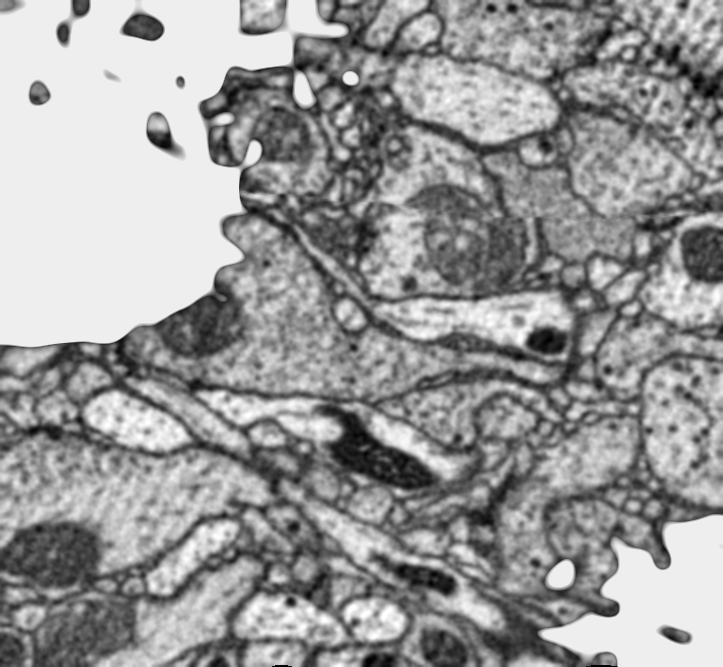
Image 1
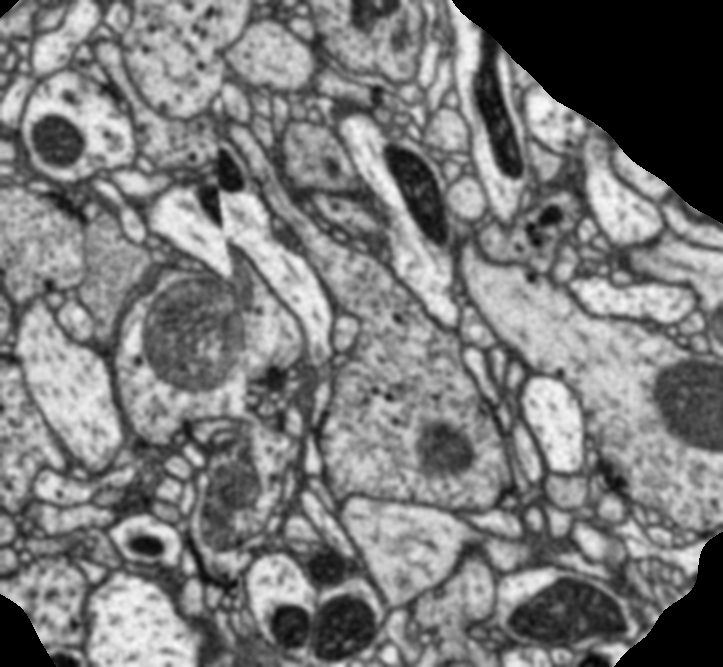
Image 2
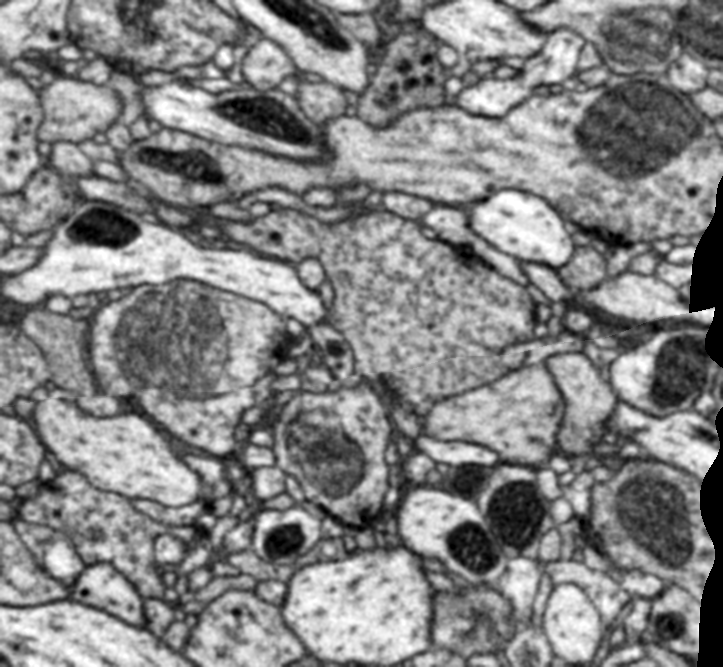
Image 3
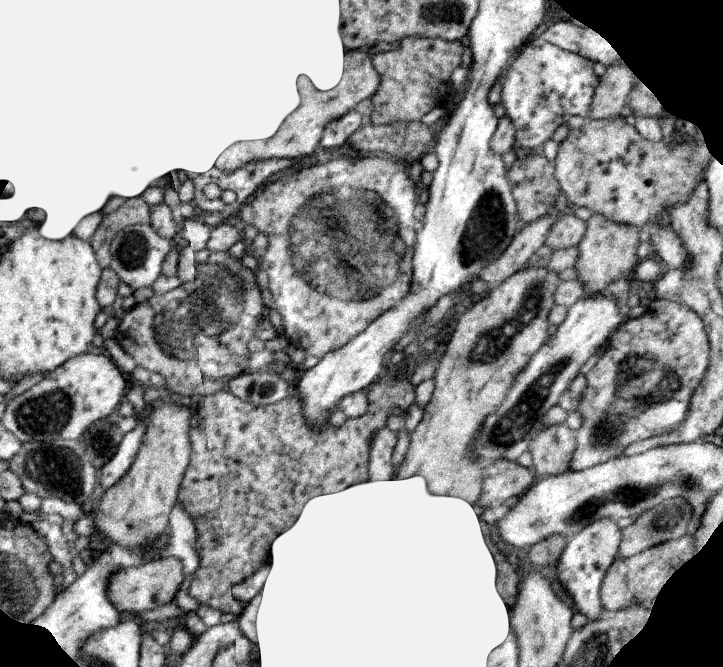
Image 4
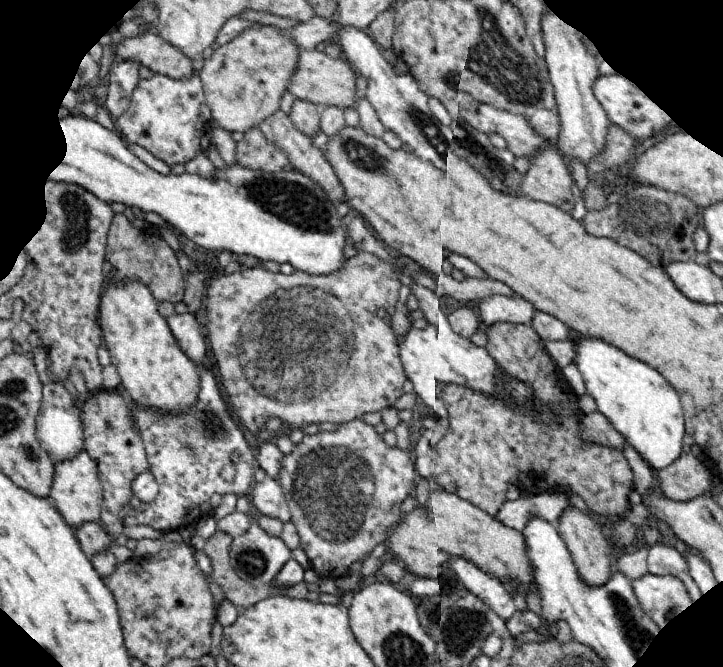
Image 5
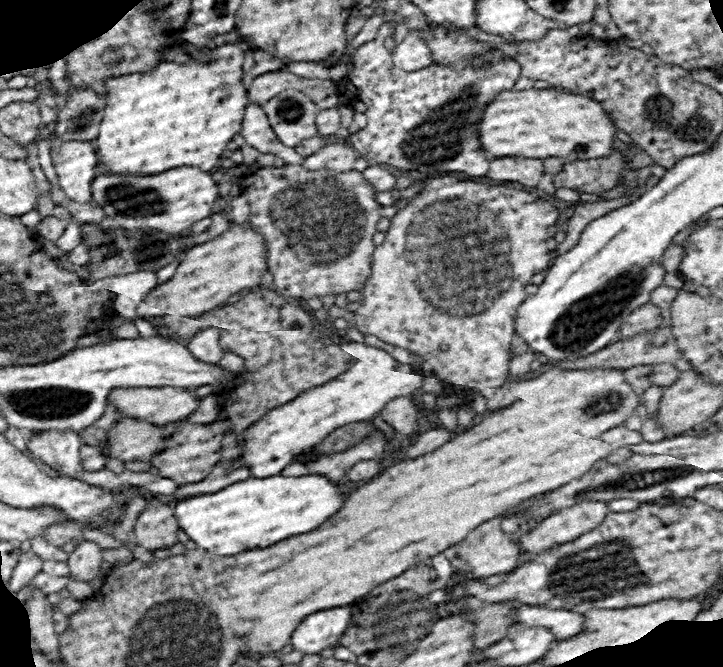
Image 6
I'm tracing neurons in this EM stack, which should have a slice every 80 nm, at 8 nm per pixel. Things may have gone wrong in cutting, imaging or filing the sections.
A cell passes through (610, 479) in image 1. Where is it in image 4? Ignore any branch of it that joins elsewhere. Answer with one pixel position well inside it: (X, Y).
(607, 251)

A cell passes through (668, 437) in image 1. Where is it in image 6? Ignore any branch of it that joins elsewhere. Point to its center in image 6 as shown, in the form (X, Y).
(712, 333)

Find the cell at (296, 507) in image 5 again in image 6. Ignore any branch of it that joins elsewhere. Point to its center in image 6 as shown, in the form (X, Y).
(319, 224)

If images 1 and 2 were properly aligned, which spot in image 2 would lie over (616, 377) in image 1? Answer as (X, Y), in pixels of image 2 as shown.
(211, 139)

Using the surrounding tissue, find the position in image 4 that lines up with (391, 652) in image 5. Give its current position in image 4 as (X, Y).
(59, 399)

